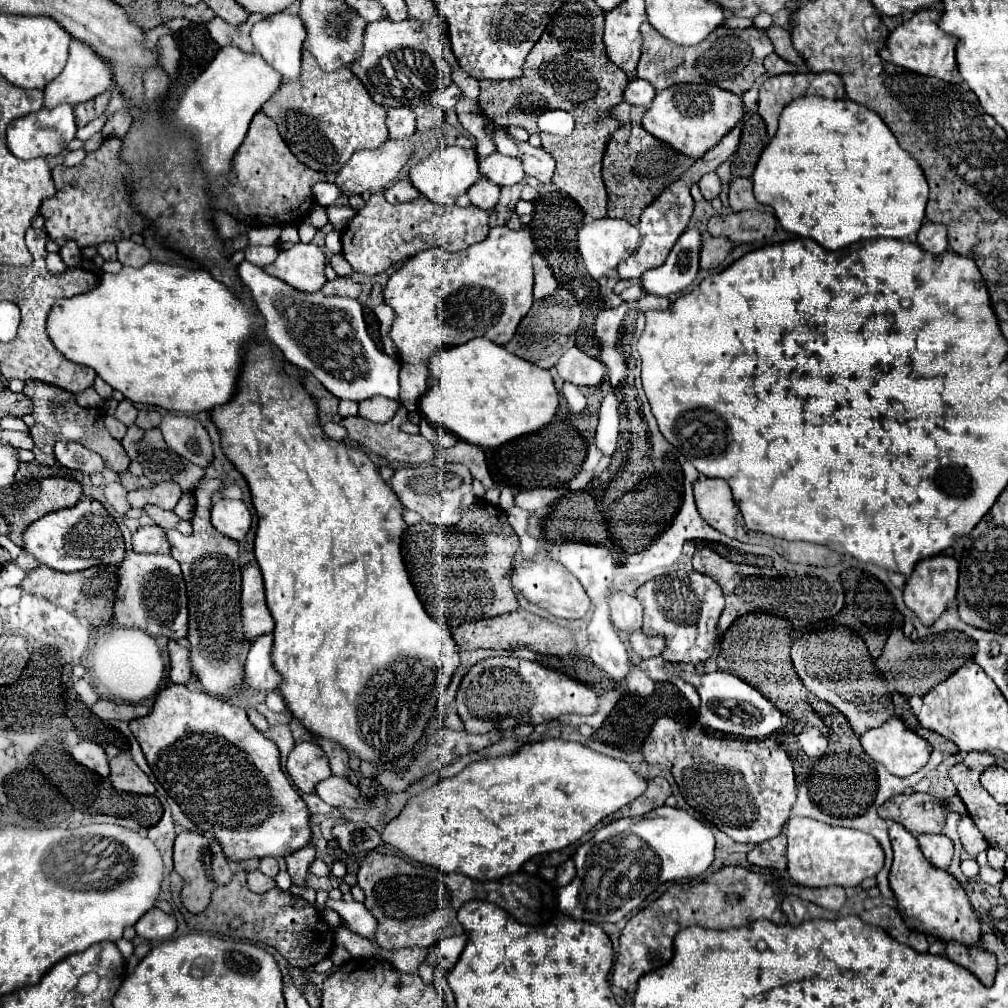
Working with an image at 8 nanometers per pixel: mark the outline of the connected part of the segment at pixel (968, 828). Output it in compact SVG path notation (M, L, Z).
M968 815L960 819L958 833L960 833L960 841L962 841L964 849L968 851L968 855L978 855L982 849L988 849L984 835L978 831L978 827L972 823L972 819Z

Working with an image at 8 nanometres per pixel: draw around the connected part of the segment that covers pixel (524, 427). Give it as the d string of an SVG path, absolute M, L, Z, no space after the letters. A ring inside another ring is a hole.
M488 339L450 347L429 359L430 375L438 381L422 399L420 411L436 426L446 427L478 447L498 447L548 425L558 407L550 371L536 367Z

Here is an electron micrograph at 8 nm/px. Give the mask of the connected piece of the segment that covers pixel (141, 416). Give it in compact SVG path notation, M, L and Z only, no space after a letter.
M140 409L138 411L138 419L136 419L136 425L142 427L142 429L152 429L152 427L158 427L160 425L160 413L154 411L154 409Z

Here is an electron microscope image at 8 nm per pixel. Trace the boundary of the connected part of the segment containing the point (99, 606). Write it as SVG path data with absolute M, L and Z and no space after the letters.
M38 565L36 569L28 571L22 581L22 589L26 593L44 597L50 603L60 605L66 611L74 613L76 617L88 619L94 627L102 627L110 623L114 615L112 605L116 599L116 587L118 587L118 565L98 565L98 567L78 571L78 573L60 573L46 565Z

